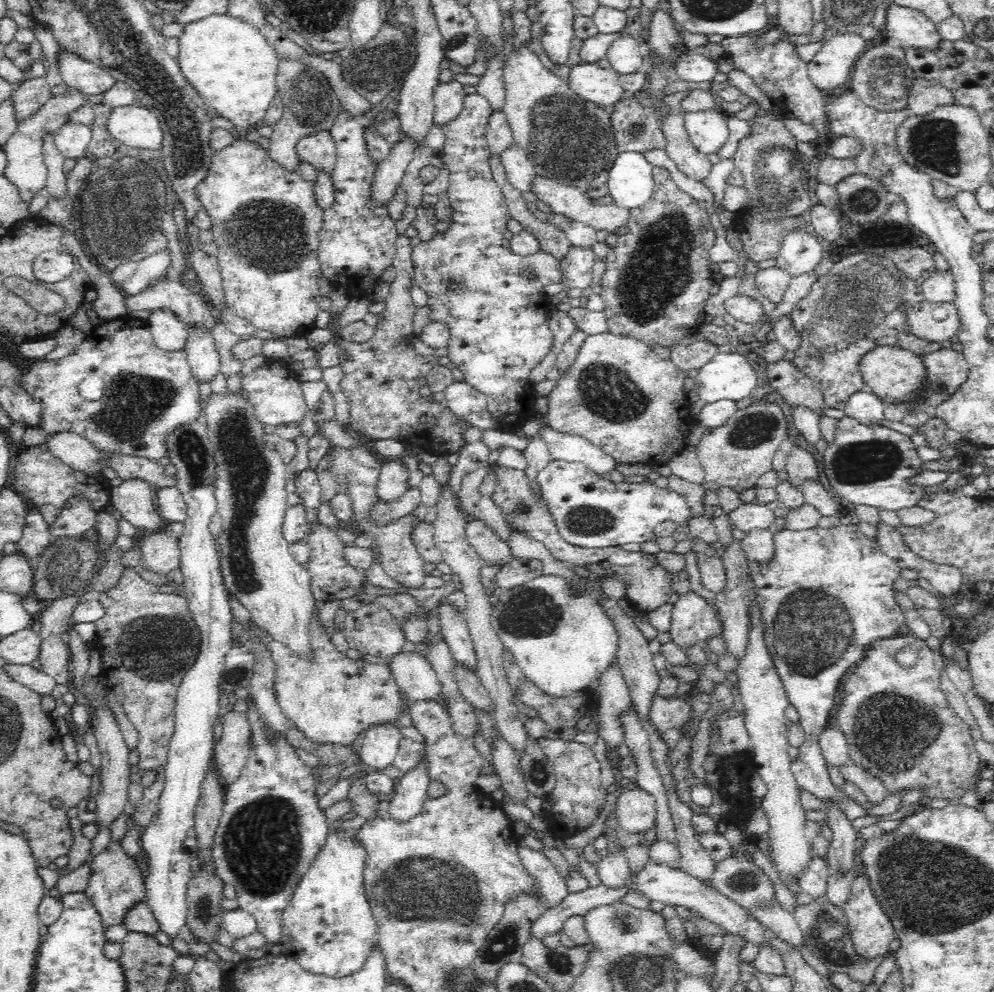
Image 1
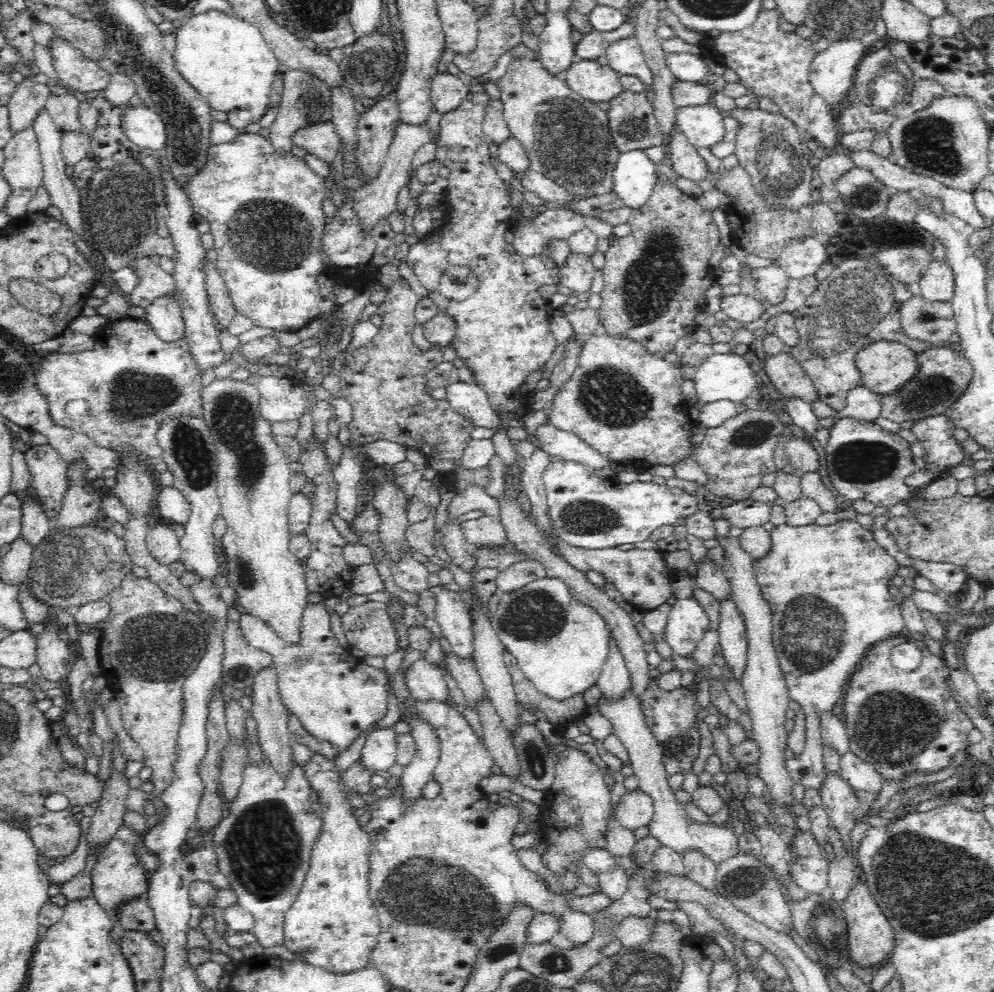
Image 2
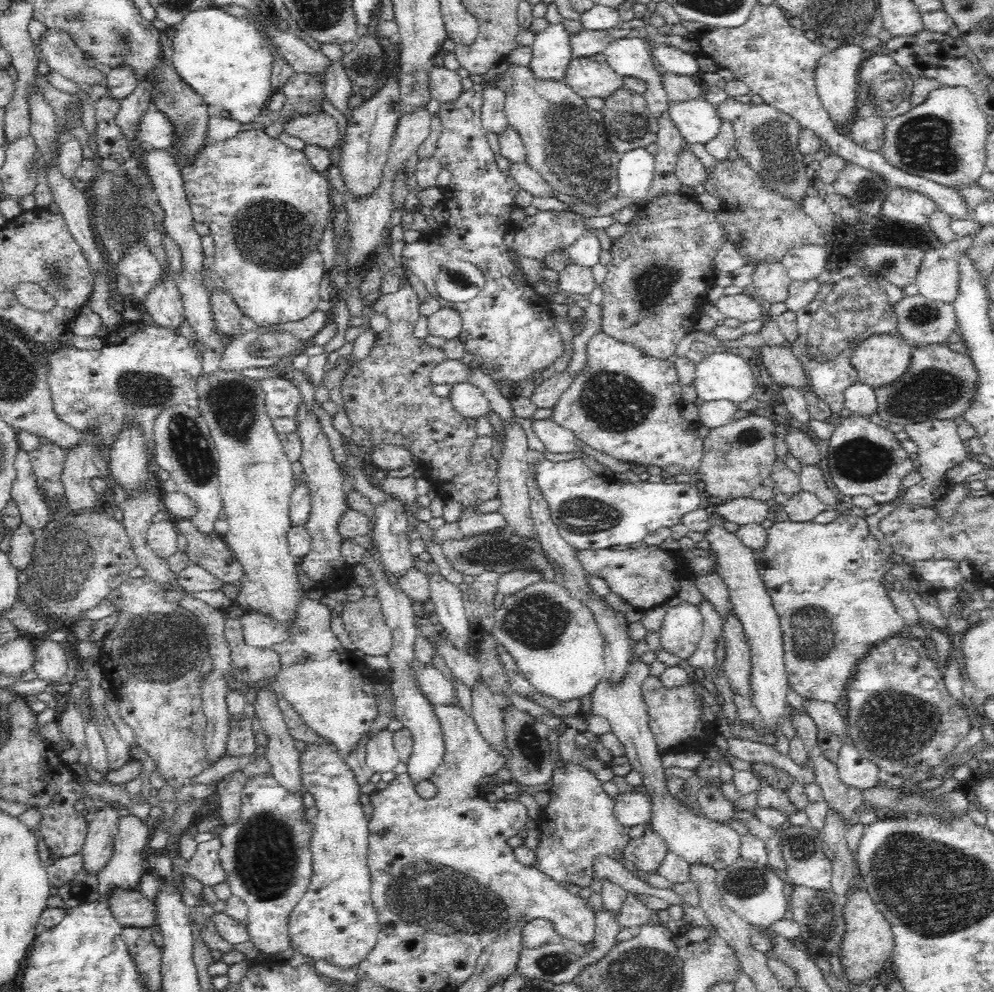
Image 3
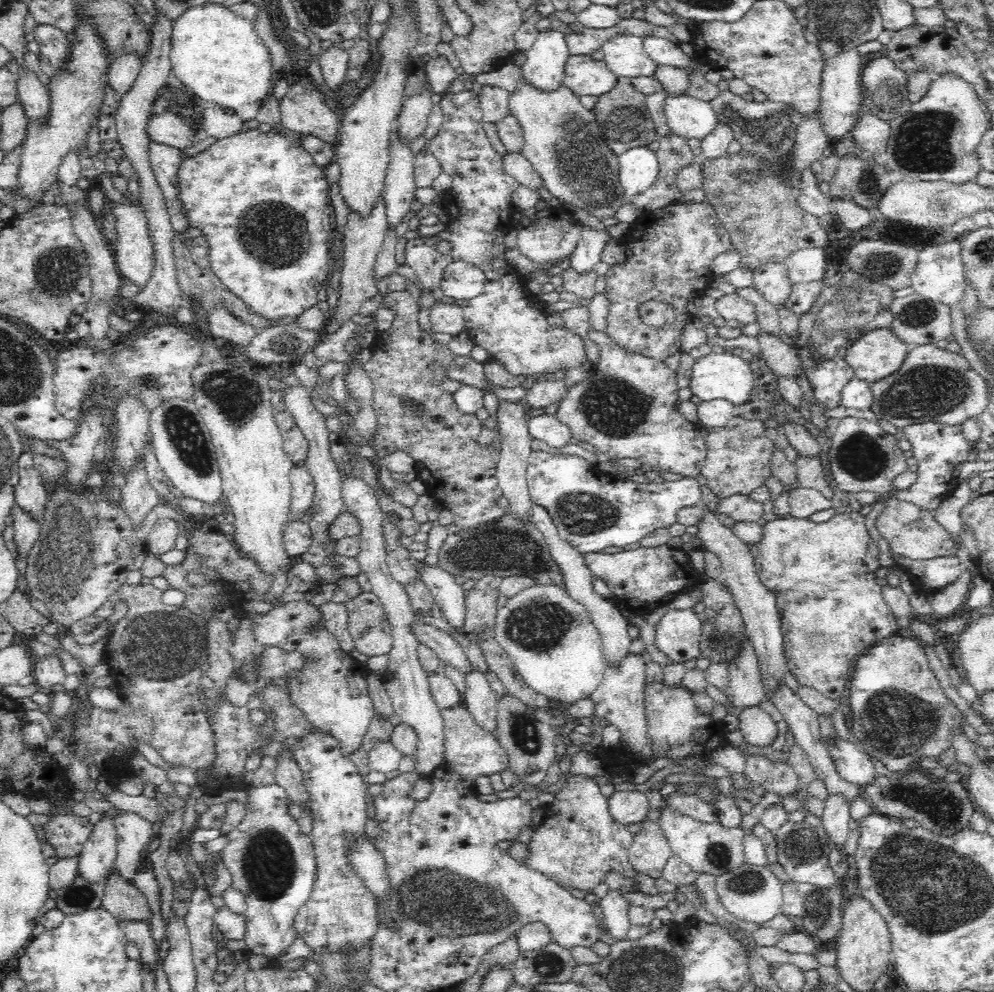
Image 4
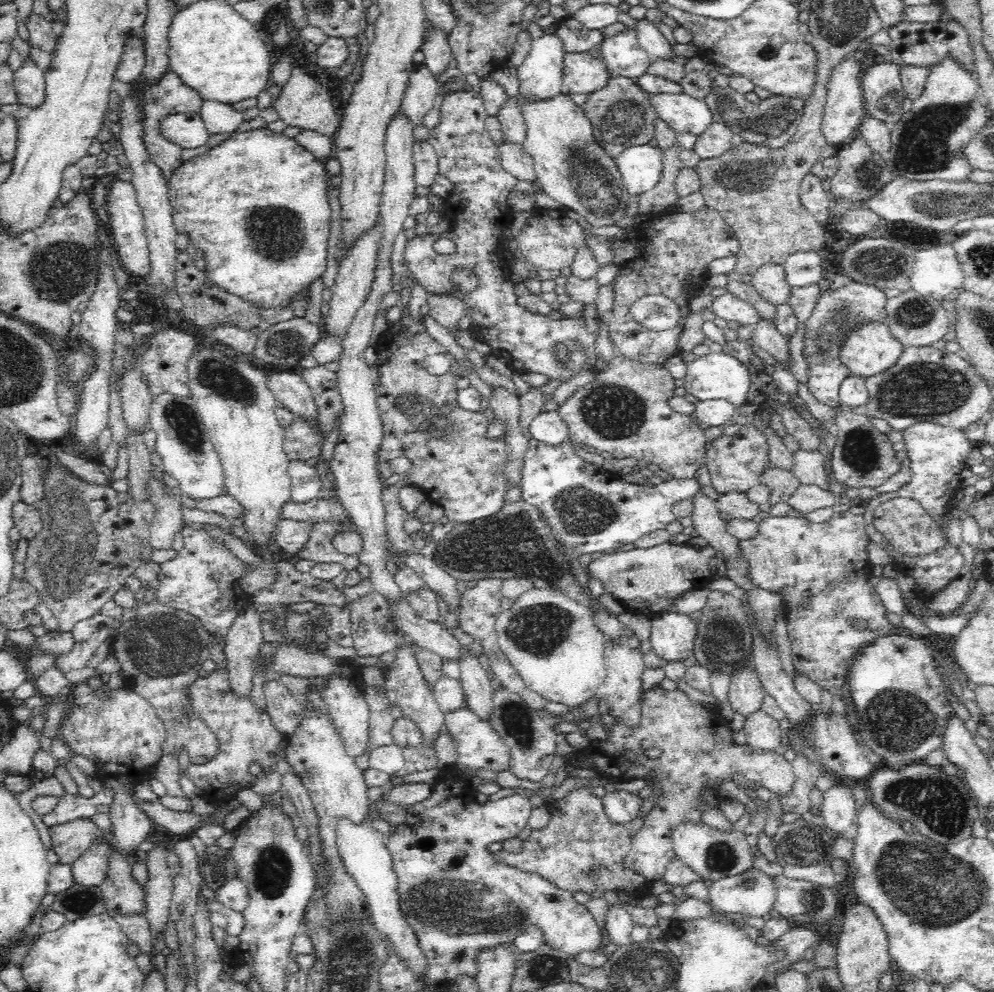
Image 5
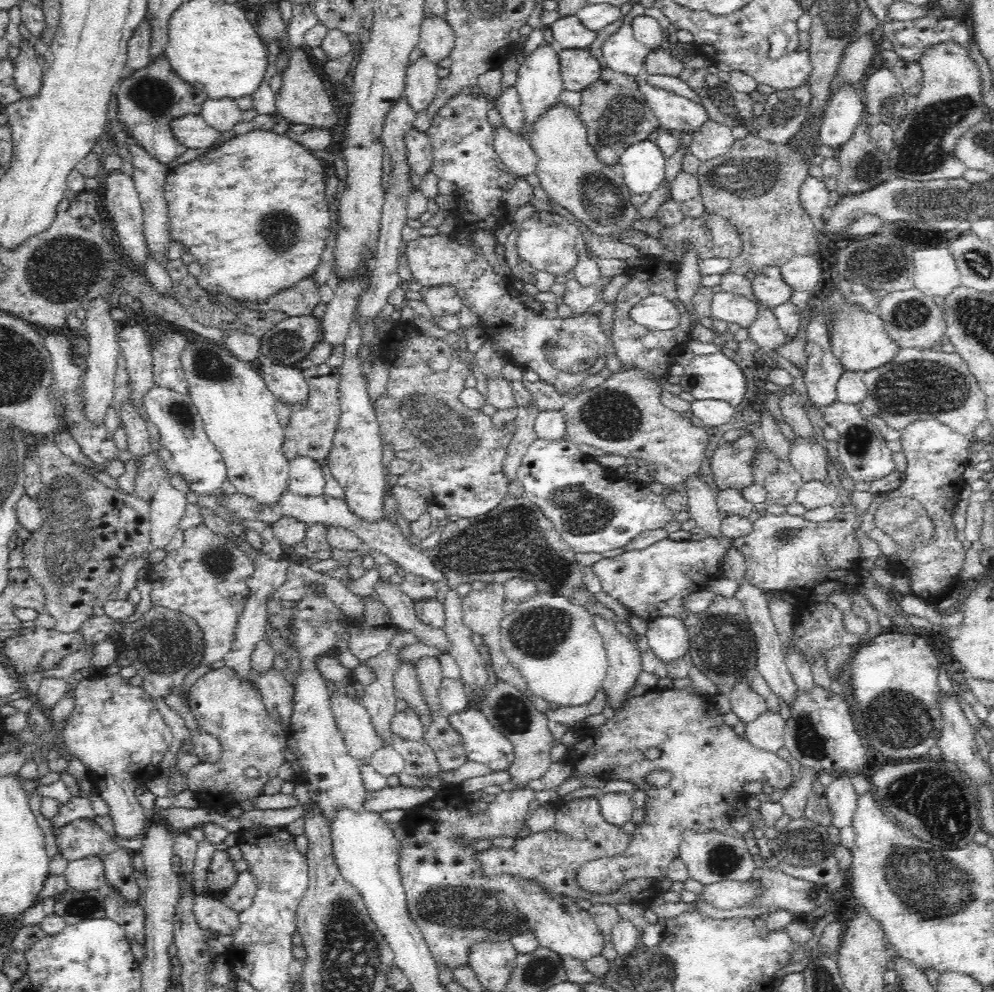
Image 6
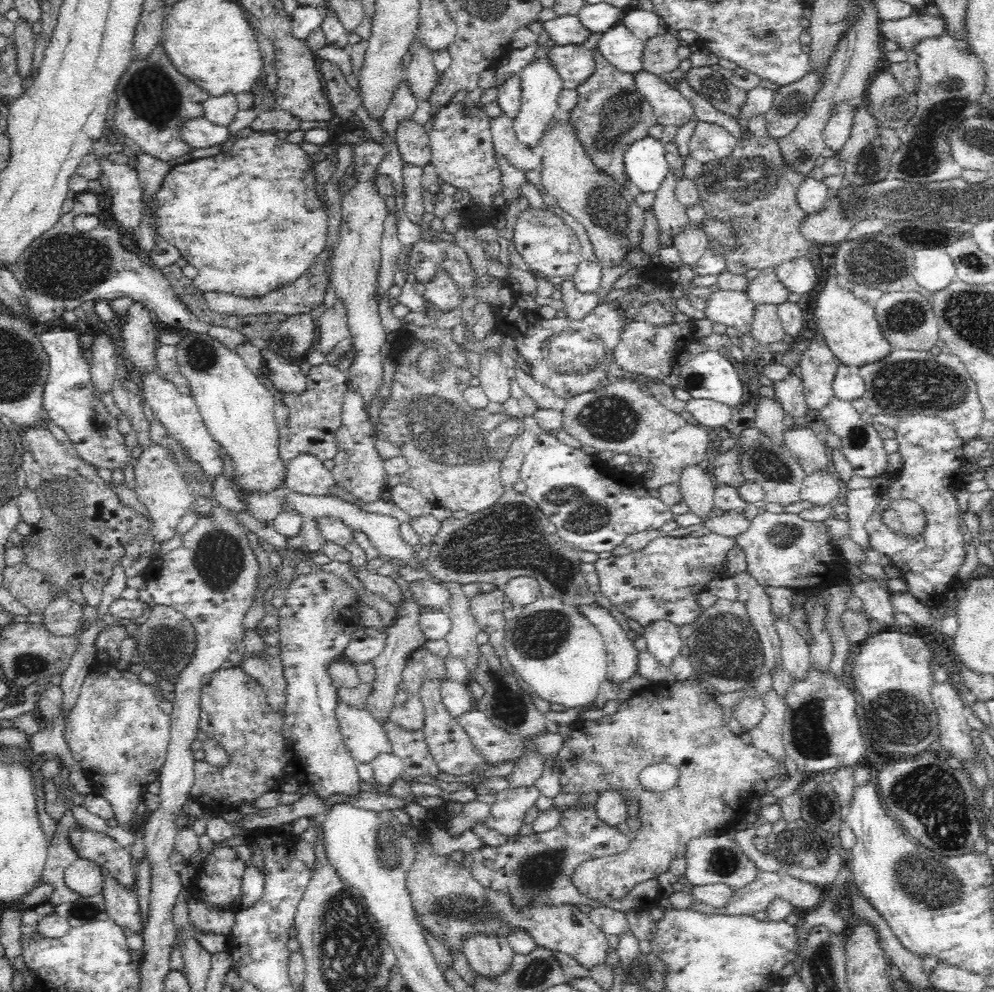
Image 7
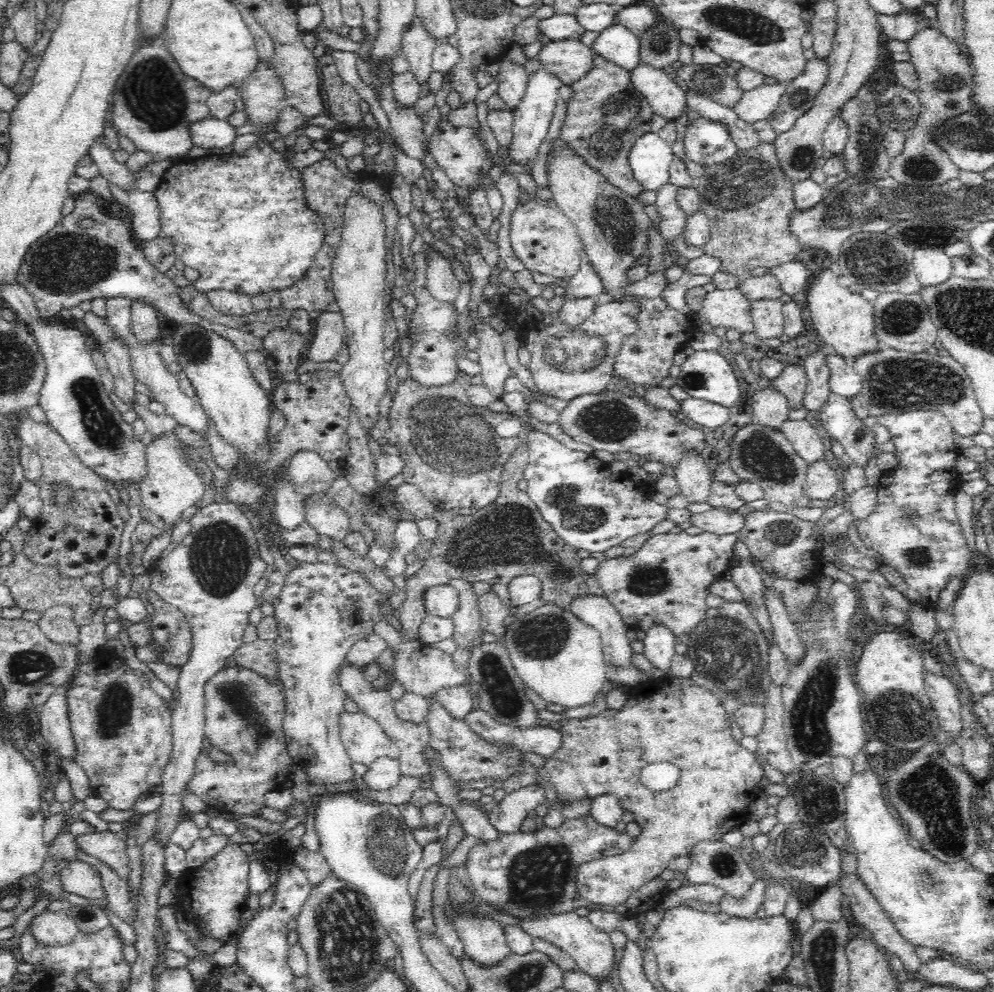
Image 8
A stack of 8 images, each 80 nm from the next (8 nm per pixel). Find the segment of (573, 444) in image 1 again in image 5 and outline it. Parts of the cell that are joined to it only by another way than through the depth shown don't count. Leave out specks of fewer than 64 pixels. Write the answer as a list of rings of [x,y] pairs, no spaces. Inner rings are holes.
[[[558,411],[537,414],[529,424],[529,433],[532,439],[548,446],[560,446],[564,440],[569,440],[568,425],[562,420]]]

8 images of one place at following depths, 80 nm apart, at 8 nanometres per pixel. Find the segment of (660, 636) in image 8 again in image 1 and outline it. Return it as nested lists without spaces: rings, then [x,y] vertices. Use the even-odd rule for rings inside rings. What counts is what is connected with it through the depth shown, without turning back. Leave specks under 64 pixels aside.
[[[694,590],[679,595],[673,604],[672,642],[688,650],[692,644],[723,636],[722,621],[714,602],[708,602],[706,597]]]

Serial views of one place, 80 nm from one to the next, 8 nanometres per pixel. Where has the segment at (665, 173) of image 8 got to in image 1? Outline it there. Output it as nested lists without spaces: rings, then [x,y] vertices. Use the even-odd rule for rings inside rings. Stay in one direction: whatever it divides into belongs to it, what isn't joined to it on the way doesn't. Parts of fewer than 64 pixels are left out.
[[[643,153],[618,154],[608,170],[605,192],[616,206],[638,209],[650,200],[653,191],[652,164]]]

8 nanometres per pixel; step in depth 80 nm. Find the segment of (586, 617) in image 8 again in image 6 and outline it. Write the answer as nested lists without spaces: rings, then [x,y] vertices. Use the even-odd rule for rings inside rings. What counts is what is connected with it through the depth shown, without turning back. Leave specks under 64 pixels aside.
[[[595,614],[592,618],[604,640],[607,655],[607,675],[603,680],[602,692],[606,694],[608,708],[616,713],[633,697],[630,692],[636,688],[642,672],[642,652],[616,630],[614,621]]]

